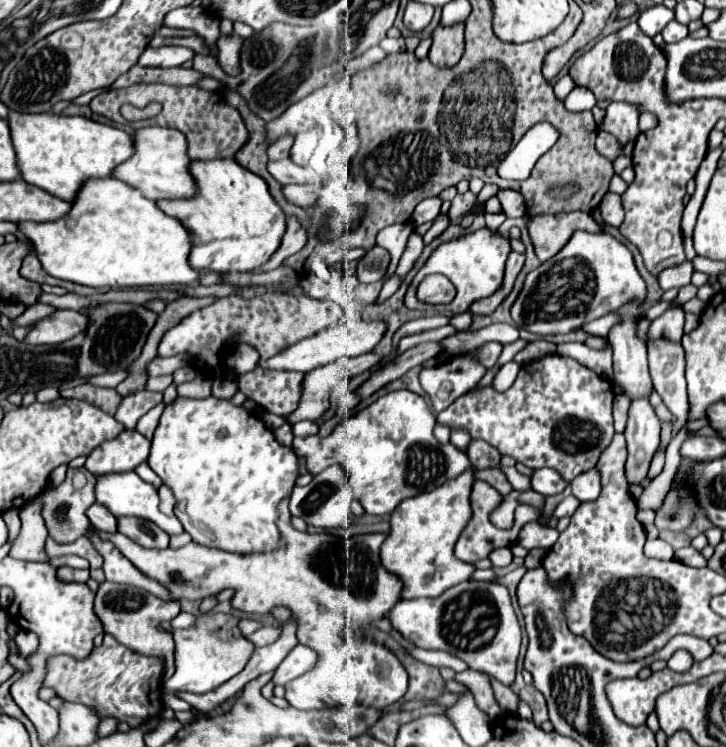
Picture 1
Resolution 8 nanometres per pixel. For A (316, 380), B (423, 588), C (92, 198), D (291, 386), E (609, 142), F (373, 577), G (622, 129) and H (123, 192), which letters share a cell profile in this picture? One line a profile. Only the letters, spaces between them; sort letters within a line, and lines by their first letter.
A
B
C H
D
E
F
G

